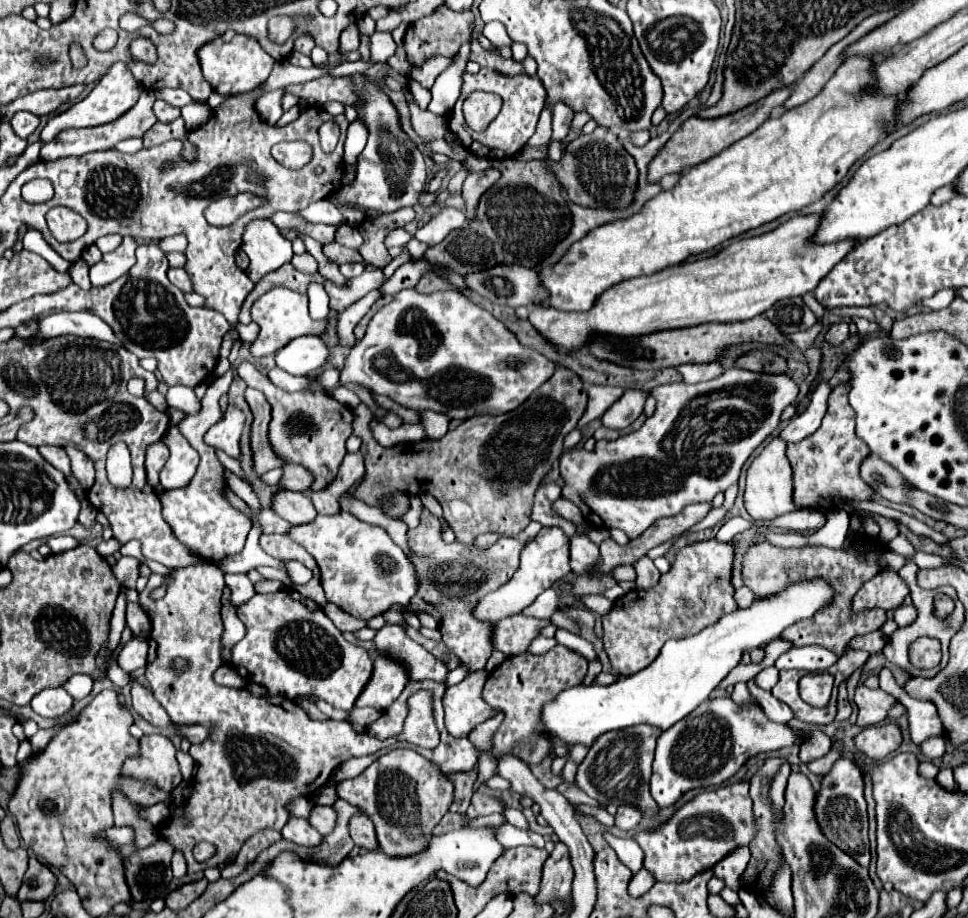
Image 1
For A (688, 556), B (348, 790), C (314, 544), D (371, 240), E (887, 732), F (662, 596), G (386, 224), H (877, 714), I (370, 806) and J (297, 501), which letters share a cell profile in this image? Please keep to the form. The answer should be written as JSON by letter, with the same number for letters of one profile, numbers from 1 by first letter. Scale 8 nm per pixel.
{"A":1,"B":2,"C":3,"D":4,"E":5,"F":1,"G":4,"H":6,"I":2,"J":7}

